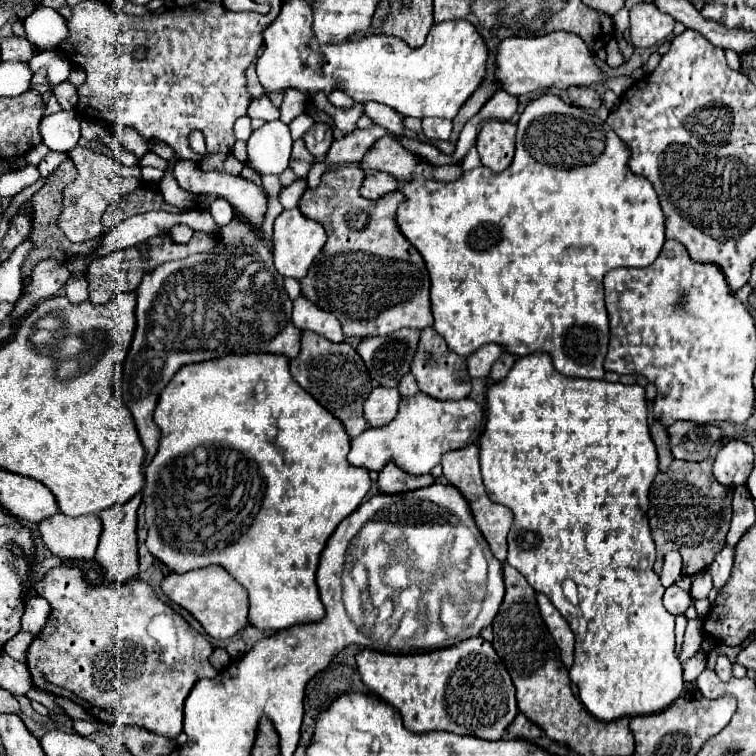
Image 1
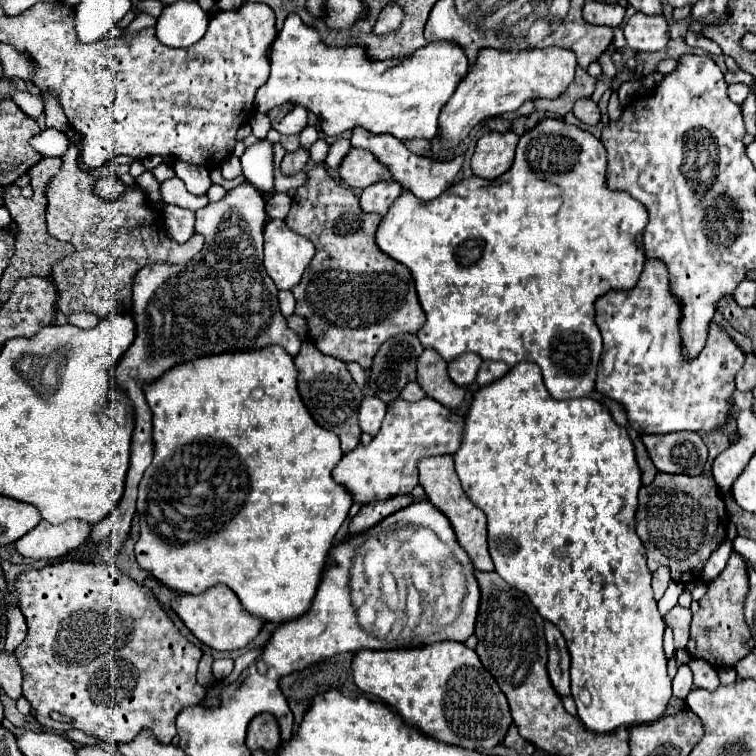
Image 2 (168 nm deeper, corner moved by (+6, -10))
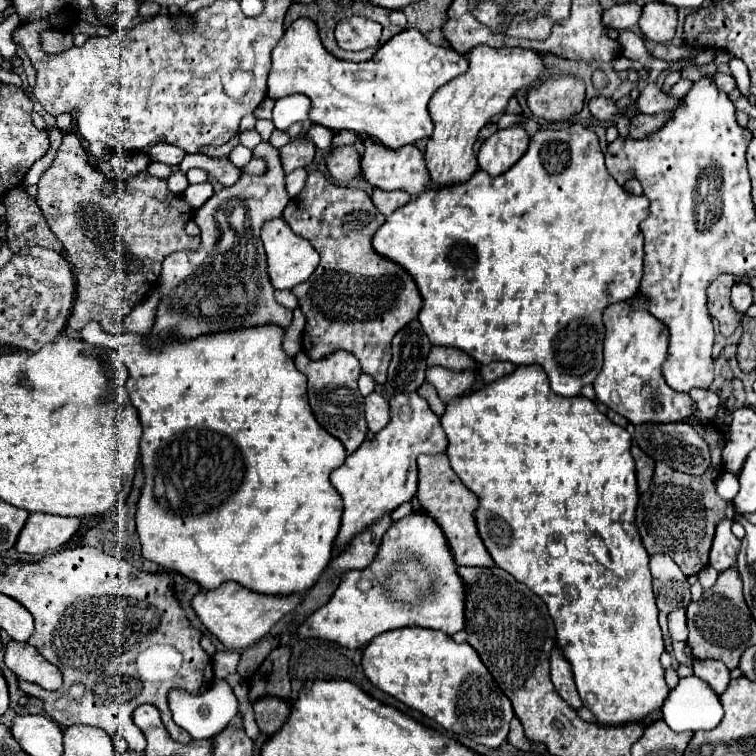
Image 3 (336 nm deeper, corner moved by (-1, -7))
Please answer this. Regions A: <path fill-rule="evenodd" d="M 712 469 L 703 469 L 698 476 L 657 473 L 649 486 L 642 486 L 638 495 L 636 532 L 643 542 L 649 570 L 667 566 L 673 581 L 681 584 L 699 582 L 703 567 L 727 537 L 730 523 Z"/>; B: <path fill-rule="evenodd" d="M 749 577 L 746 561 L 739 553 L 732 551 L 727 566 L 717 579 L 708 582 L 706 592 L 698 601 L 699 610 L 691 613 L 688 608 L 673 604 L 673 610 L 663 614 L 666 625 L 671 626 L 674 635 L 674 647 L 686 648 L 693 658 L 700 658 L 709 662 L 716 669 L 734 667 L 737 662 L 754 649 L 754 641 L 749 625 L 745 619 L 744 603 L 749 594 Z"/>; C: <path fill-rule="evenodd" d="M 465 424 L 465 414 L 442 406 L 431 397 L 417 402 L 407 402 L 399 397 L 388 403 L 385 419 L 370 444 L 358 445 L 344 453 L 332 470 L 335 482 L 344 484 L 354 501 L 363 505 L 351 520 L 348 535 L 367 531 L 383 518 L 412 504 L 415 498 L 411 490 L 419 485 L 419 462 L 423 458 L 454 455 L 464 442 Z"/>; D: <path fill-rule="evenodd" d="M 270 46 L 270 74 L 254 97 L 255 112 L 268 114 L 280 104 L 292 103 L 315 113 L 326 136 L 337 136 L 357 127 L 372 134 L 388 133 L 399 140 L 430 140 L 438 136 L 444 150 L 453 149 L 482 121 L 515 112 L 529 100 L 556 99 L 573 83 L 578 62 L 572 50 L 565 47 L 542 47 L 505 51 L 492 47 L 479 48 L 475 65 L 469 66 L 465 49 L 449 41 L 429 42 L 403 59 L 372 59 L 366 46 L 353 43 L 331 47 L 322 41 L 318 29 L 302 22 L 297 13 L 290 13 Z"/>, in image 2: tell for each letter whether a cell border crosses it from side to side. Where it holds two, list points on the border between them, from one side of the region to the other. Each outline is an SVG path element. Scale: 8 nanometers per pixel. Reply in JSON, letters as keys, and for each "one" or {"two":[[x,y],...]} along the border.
{"A":"one","B":{"two":[[692,614],[689,626],[689,639],[686,647]]},"C":{"two":[[410,493],[376,498],[363,505]]},"D":{"two":[[470,67],[454,89],[452,96],[440,110],[437,135]]}}

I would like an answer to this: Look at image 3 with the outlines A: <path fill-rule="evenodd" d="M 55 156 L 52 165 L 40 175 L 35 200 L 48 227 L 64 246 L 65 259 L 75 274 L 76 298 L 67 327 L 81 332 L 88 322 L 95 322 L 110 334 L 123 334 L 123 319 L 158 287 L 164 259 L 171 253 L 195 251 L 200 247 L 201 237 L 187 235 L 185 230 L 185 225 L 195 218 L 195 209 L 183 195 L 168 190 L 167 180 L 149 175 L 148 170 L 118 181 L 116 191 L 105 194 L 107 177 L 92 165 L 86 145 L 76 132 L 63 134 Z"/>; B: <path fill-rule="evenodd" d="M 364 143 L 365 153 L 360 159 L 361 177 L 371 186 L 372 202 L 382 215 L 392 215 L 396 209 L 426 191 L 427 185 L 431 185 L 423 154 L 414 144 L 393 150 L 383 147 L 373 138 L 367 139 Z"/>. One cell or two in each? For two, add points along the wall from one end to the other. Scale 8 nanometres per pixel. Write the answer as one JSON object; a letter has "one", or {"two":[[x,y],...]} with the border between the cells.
{"A":"one","B":{"two":[[372,189],[374,187],[381,190],[402,188],[412,198]]}}

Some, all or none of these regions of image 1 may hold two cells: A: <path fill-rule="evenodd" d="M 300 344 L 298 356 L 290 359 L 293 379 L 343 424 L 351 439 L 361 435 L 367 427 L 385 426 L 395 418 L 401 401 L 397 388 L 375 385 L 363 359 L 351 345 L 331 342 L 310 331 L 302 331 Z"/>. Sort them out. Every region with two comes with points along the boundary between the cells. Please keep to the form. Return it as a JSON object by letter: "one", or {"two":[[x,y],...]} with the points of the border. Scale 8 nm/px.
{"A":{"two":[[375,385],[362,403],[363,417],[368,426]]}}

